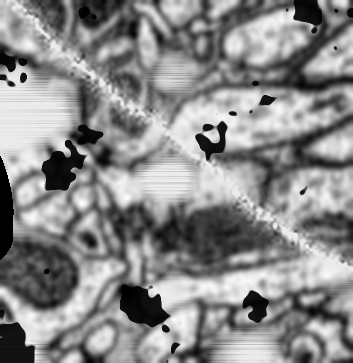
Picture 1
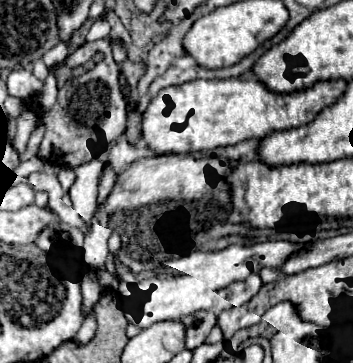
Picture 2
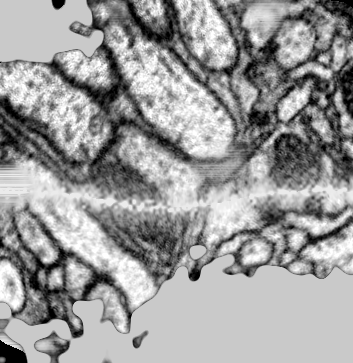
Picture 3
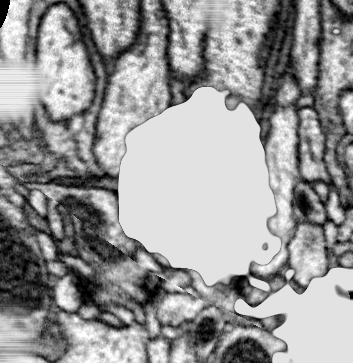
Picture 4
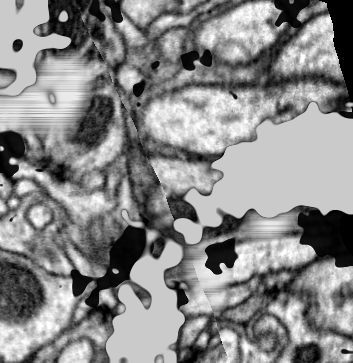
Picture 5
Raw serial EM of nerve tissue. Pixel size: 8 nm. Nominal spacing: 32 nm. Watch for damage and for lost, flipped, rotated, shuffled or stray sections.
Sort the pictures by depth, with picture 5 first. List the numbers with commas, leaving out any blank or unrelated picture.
5, 1, 3, 2, 4

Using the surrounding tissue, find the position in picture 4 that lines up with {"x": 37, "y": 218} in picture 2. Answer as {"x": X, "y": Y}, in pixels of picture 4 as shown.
{"x": 184, "y": 343}

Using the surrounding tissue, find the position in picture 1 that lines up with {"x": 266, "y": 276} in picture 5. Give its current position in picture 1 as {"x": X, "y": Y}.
{"x": 301, "y": 296}

